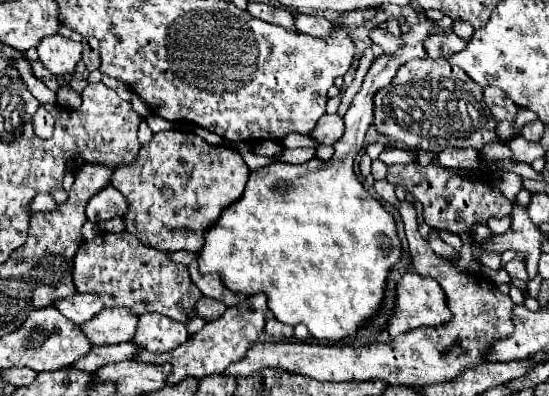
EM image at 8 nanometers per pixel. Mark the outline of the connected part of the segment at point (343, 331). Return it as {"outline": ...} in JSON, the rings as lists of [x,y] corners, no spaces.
{"outline":[[[422,20],[414,24],[408,34],[402,34],[404,48],[400,52],[380,54],[374,58],[360,92],[350,102],[350,108],[344,116],[346,130],[334,144],[336,152],[328,162],[318,158],[312,158],[304,164],[276,162],[250,172],[242,198],[226,206],[220,218],[204,234],[204,246],[198,252],[200,274],[218,274],[222,284],[236,294],[240,292],[244,296],[252,296],[264,292],[268,298],[268,308],[278,322],[290,326],[306,324],[310,336],[316,340],[340,342],[342,338],[356,334],[356,328],[360,328],[378,312],[384,298],[386,276],[390,268],[400,260],[402,246],[396,234],[394,218],[358,182],[352,164],[354,156],[362,148],[366,128],[374,118],[374,94],[392,82],[404,62],[426,56],[422,42],[432,30],[434,22]]]}

